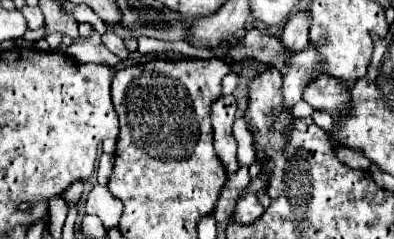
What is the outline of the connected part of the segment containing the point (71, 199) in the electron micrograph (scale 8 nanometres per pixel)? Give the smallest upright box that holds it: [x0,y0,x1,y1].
[61,181,83,205]

